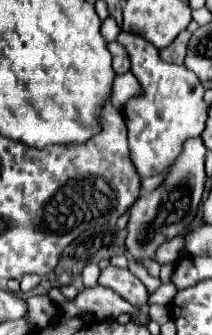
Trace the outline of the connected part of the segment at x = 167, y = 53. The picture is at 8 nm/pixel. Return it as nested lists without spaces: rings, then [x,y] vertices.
[[[183,30],[165,50],[159,50],[161,60],[163,60],[163,62],[171,62],[171,64],[183,64],[189,38],[191,38],[191,32],[189,32],[189,30]]]

